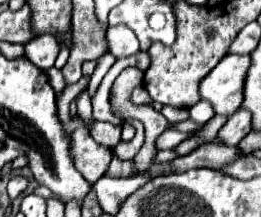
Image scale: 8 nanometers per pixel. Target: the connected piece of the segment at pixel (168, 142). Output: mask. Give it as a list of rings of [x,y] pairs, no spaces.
[[[164,131],[164,135],[160,139],[156,139],[156,149],[172,149],[176,147],[180,141],[184,141],[186,137],[190,137],[190,133],[178,133],[178,131]]]

